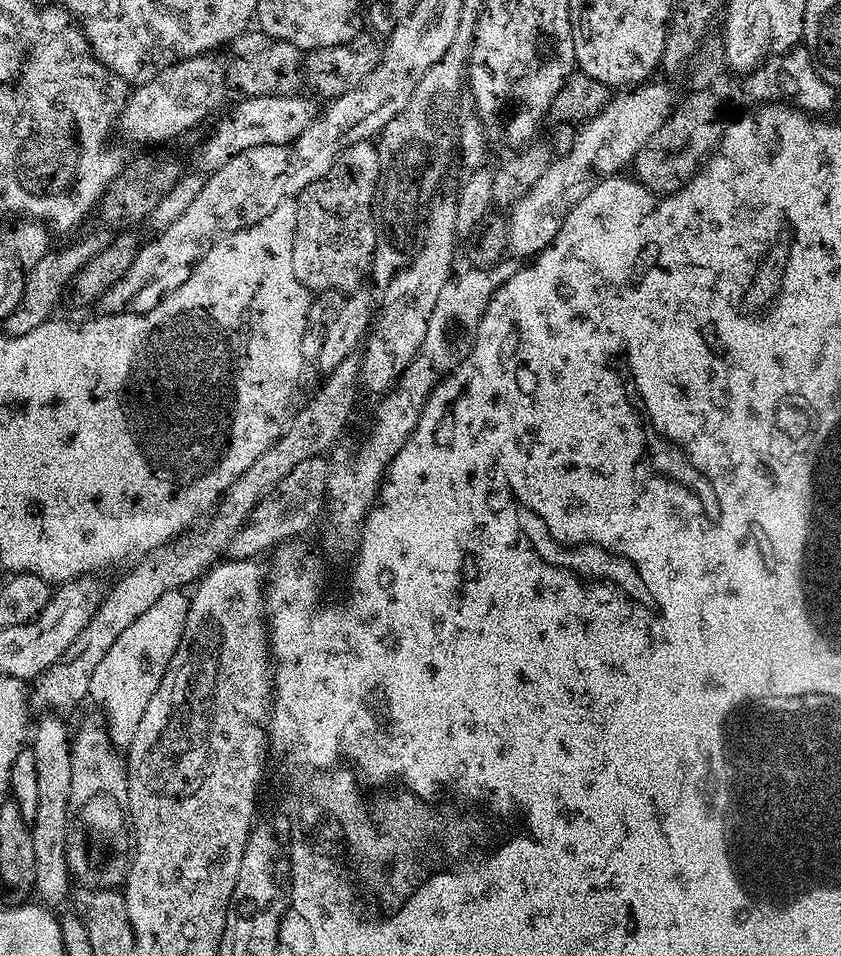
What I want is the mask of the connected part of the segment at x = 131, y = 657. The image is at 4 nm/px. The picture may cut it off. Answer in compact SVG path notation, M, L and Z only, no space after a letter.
M178 590L162 594L156 604L130 622L110 650L106 650L106 658L98 662L94 678L90 678L88 695L91 702L104 711L108 738L117 749L127 749L132 741L142 710L146 710L146 702L150 702L150 694L158 690L158 682L162 682L162 674L166 674L166 666L170 666L170 658L174 658L174 650L178 650L188 613L188 600L182 598L182 594Z

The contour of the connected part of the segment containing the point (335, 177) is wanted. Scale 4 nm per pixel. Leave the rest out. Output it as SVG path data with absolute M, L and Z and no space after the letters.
M363 140L345 148L335 160L330 170L322 178L310 182L295 197L296 233L292 239L292 261L294 262L294 278L302 282L312 294L351 293L361 287L360 279L370 272L376 231L372 221L372 199L376 193L378 182L378 154L372 140Z

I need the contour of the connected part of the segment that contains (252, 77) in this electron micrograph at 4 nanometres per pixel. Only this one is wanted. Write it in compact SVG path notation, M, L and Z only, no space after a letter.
M249 30L230 41L232 61L226 64L226 80L244 96L295 96L302 88L302 52L290 42Z

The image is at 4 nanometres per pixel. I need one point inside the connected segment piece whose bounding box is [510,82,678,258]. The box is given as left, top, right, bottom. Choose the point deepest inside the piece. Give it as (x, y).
(604, 144)

